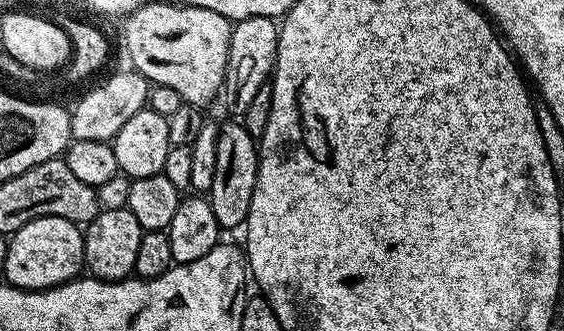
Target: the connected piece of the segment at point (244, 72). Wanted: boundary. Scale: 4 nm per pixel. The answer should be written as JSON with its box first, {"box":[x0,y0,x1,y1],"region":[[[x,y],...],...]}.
{"box":[223,16,278,117],"region":[[[252,16],[234,23],[223,89],[223,101],[230,117],[244,117],[247,106],[251,106],[255,94],[259,94],[259,86],[270,83],[273,67],[277,64],[278,31],[278,21],[272,16]]]}

